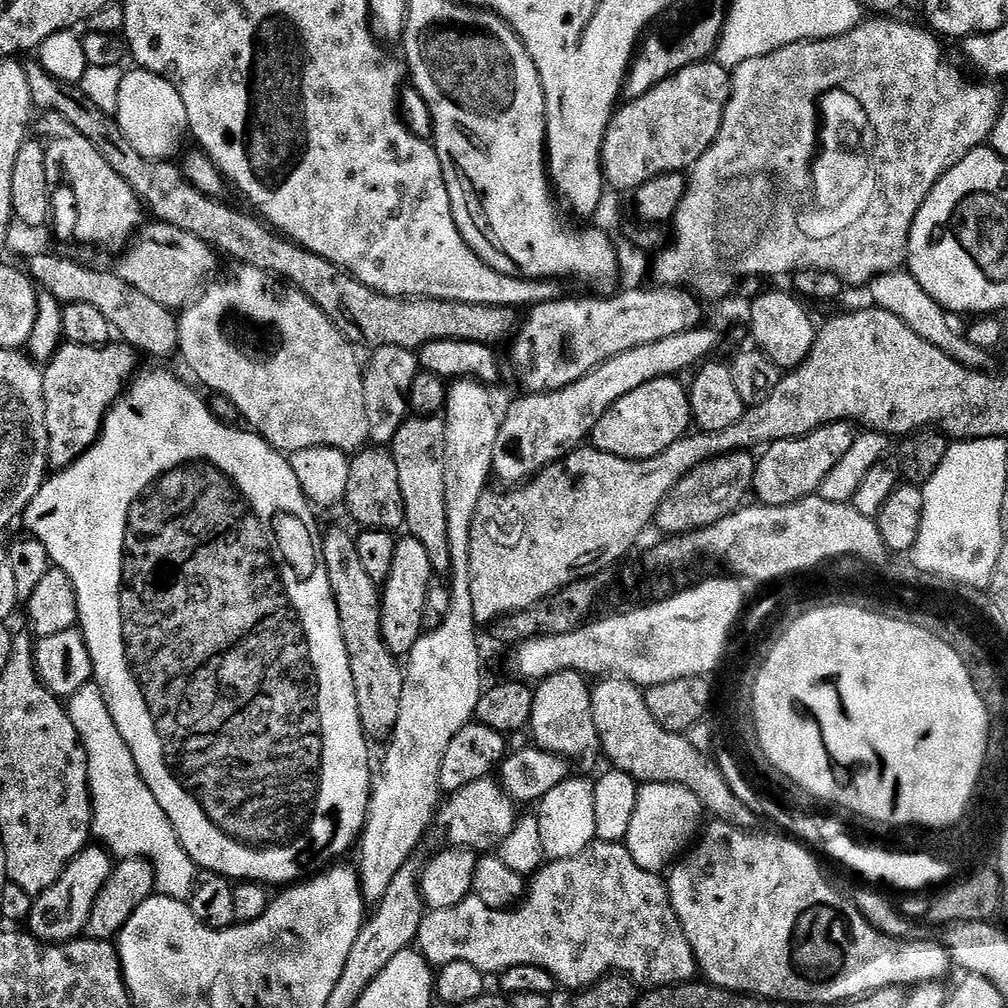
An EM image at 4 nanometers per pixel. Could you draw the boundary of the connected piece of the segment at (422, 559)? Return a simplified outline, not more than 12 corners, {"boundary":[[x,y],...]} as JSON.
{"boundary":[[407,534],[382,585],[384,641],[407,657],[425,631],[433,578],[426,546]]}

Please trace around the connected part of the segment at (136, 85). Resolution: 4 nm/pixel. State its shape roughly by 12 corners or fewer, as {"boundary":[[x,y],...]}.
{"boundary":[[133,67],[114,119],[142,158],[172,160],[189,135],[182,94]]}

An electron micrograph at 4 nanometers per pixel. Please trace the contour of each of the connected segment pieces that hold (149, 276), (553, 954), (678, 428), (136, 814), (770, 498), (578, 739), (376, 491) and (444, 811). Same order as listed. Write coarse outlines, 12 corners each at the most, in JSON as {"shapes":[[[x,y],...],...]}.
{"shapes":[[[148,222],[114,271],[163,307],[191,304],[216,249]],[[597,839],[519,906],[431,909],[437,969],[538,966],[581,992],[699,969],[665,879]],[[654,378],[618,398],[591,447],[662,454],[694,424],[688,388]],[[94,682],[70,698],[93,837],[149,860],[156,892],[198,875]],[[837,422],[759,453],[752,492],[777,508],[817,495],[854,446]],[[578,672],[534,688],[535,747],[598,756],[592,688]],[[387,447],[351,457],[343,503],[361,529],[405,527]],[[496,778],[439,805],[454,848],[492,854],[514,830],[517,805]]]}

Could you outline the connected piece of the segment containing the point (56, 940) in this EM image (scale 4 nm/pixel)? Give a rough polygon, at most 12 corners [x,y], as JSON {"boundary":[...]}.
{"boundary":[[85,848],[33,899],[26,928],[43,944],[83,933],[114,867]]}

